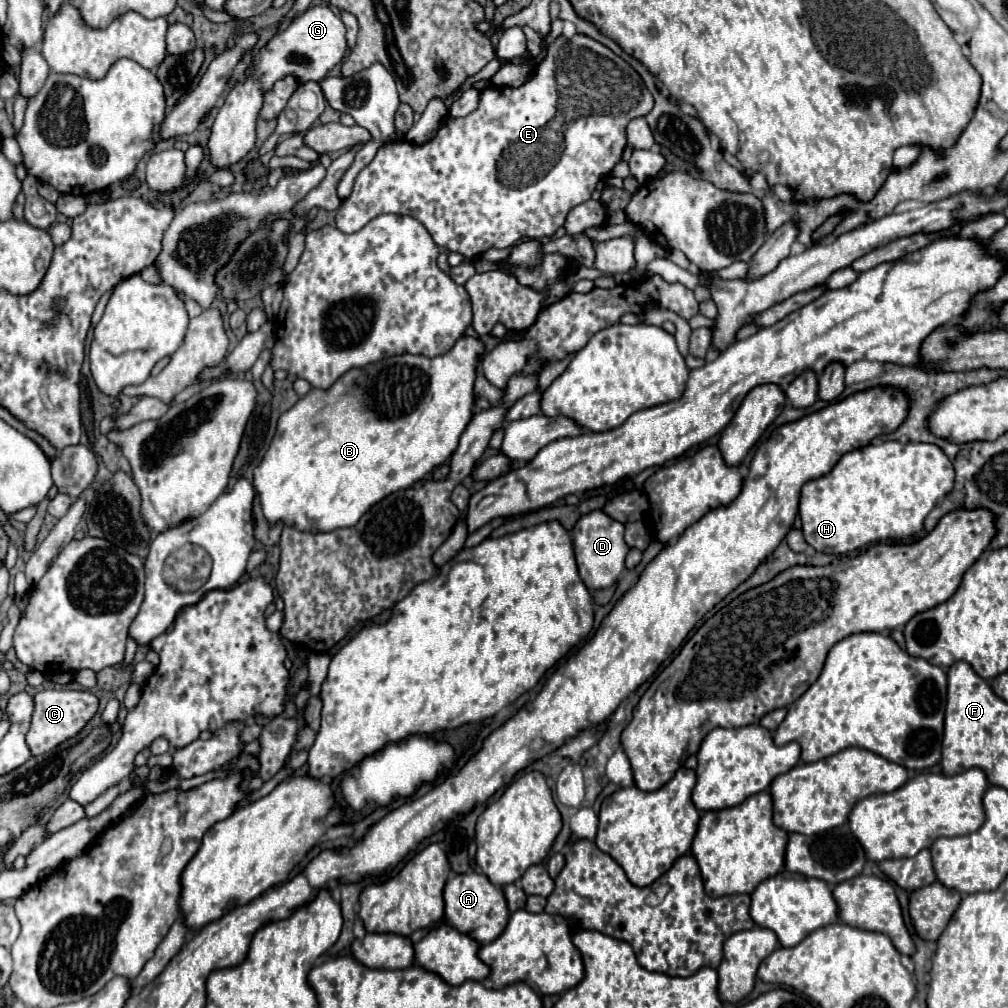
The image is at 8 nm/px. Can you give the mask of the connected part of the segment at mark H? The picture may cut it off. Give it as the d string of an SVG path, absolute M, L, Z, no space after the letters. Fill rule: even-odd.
M884 441L878 445L866 445L862 449L842 455L836 467L820 477L812 479L802 487L800 497L800 519L804 539L820 553L842 555L860 549L868 543L888 541L888 539L908 539L922 531L926 515L942 501L954 485L954 467L944 451L930 443L898 443Z

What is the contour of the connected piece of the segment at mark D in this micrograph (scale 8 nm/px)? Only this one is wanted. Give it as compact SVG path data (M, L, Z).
M592 511L576 523L572 537L574 537L574 553L576 553L578 571L580 571L582 581L586 583L586 587L590 591L612 587L624 571L624 559L630 549L624 541L624 525L614 521L612 517L608 517L602 511Z

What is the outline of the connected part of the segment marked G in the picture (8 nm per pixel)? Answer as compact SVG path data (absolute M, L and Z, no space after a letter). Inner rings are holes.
M326 5L308 7L304 13L296 15L292 23L276 33L262 49L252 57L252 65L246 69L246 79L232 85L232 89L224 97L224 105L220 107L216 121L212 125L212 135L208 141L208 149L212 155L212 163L220 169L230 167L240 161L256 143L256 121L262 109L262 97L272 85L288 75L296 77L296 81L322 81L326 73L344 59L346 55L346 27L342 19Z

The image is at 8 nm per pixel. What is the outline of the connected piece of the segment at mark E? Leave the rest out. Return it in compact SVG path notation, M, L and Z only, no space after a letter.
M576 33L570 39L560 35L554 43L548 45L546 57L534 69L532 77L524 85L512 87L512 89L510 87L486 87L480 93L476 111L472 111L470 115L460 117L460 119L446 119L444 125L440 127L440 131L436 133L436 137L432 141L424 143L424 145L414 145L414 143L408 143L408 141L396 141L396 143L384 145L378 151L378 155L374 157L374 161L358 173L354 189L352 189L352 195L346 201L342 201L342 205L338 209L336 227L340 231L344 231L344 233L354 233L354 231L360 231L374 217L384 215L384 213L410 215L410 217L418 219L428 229L428 233L432 235L436 245L446 247L448 251L462 253L466 259L472 259L474 255L484 253L490 247L508 249L516 241L520 241L522 237L534 237L534 239L550 237L556 229L560 229L564 225L568 211L572 207L576 207L578 203L588 201L590 193L596 187L596 183L600 179L604 179L606 175L610 175L612 167L622 159L622 151L626 147L626 125L628 125L628 121L632 121L634 117L646 115L652 107L654 107L654 99L652 99L650 91L646 89L646 85L640 79L640 75L624 59L620 59L616 53L612 53L608 47L604 47L602 43L594 41L588 35Z

